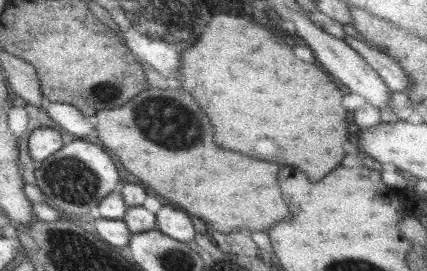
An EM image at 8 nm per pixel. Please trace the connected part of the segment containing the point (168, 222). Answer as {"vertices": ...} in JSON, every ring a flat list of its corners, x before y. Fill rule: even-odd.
{"vertices":[[162,205,156,215,157,230,166,234,169,238,179,242,190,242,194,238,194,226,190,216,184,210,176,210,169,205]]}

